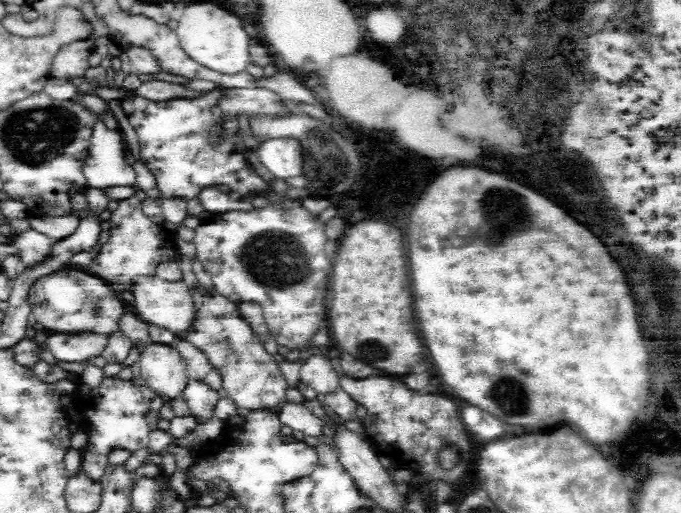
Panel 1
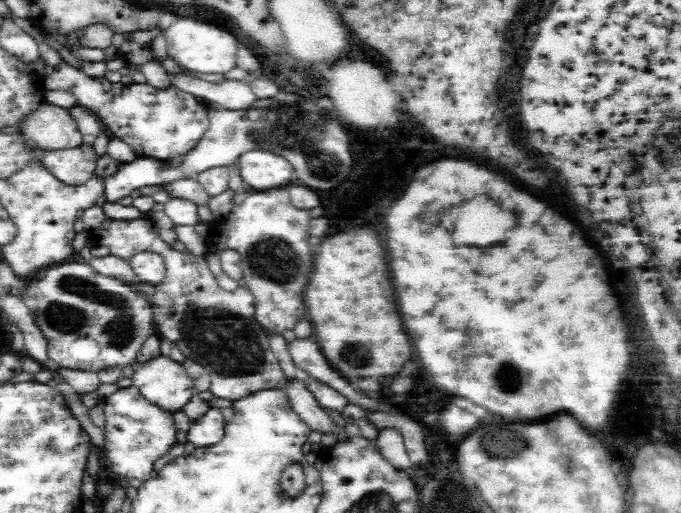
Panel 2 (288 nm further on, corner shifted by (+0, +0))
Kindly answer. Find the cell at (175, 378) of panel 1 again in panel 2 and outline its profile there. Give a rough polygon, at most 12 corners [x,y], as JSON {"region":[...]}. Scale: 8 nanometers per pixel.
{"region":[[166,356],[136,364],[132,386],[174,414],[196,394],[186,368]]}

